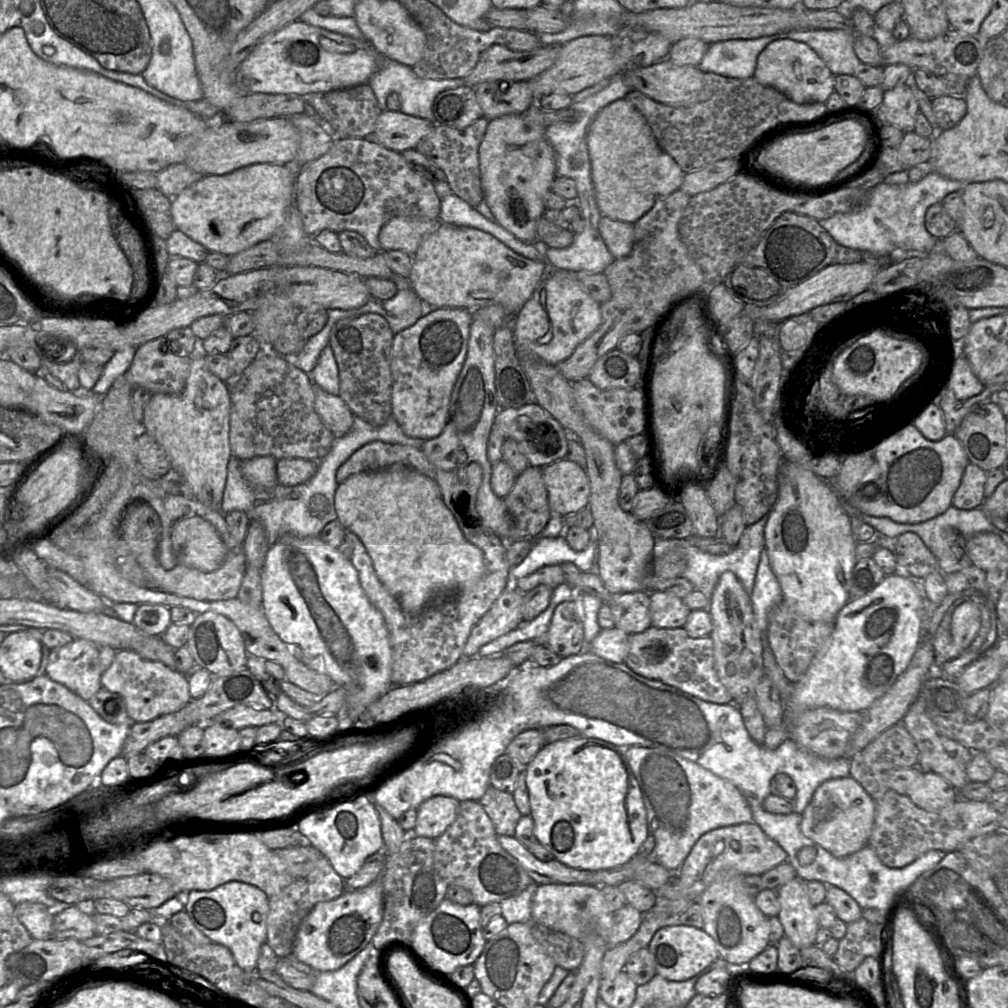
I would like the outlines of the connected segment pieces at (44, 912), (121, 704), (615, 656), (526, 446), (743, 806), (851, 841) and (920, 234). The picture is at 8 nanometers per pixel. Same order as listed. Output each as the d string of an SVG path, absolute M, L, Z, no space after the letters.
M23 902L15 905L15 914L33 939L45 940L52 937L54 914L46 905Z
M102 687L88 701L95 712L106 722L111 724L129 724L129 718L124 699L117 693Z
M617 627L601 629L588 645L590 651L607 660L625 663L629 650L630 635Z
M530 403L521 408L499 409L493 426L502 436L517 442L520 452L530 466L543 468L560 459L566 459L570 433L538 403Z
M641 746L626 748L625 758L640 786L649 835L655 839L653 861L669 871L678 872L695 843L705 833L721 827L753 822L750 806L741 791L699 764L666 750Z
M852 777L823 782L814 792L801 813L800 830L833 856L840 858L853 854L868 845L874 824L875 801Z
M932 171L920 181L906 184L881 183L870 190L868 206L857 213L836 213L819 224L840 245L874 254L891 254L901 257L907 254L927 255L934 250L937 238L925 226L928 208L950 193L962 191L964 182L947 178Z

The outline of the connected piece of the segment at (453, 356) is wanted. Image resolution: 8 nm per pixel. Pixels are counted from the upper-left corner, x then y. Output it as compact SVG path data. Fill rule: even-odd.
M439 308L395 334L390 363L392 415L407 436L429 440L442 433L451 393L466 358L471 323L472 310Z

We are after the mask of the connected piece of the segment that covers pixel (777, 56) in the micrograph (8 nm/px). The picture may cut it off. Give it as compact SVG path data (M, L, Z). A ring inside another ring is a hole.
M780 39L768 44L758 55L753 77L799 104L825 103L835 90L835 76L819 55L807 44L791 39Z

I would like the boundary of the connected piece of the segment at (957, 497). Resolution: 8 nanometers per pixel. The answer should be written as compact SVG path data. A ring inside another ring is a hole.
M969 462L962 476L960 486L954 494L952 506L963 510L981 507L986 499L984 494L986 481L987 472Z

